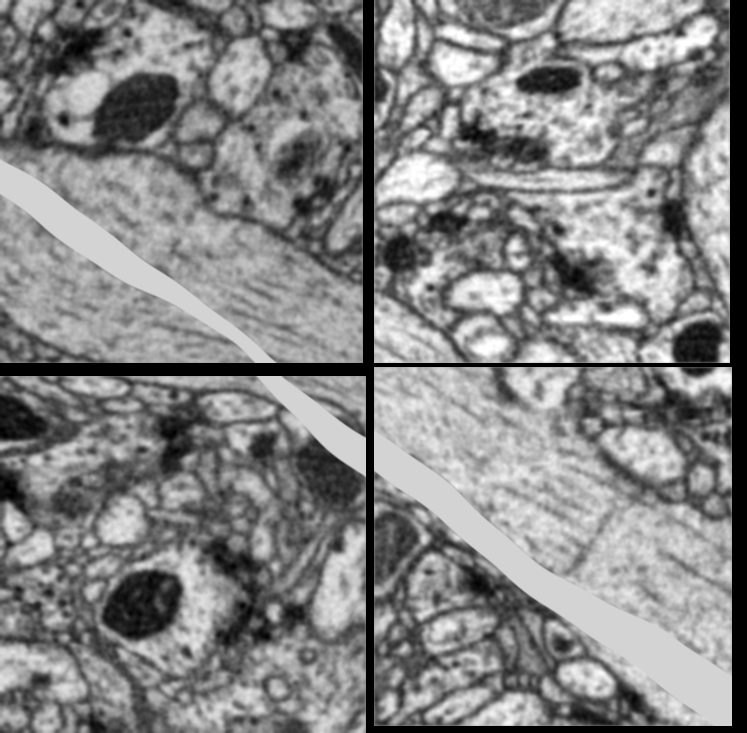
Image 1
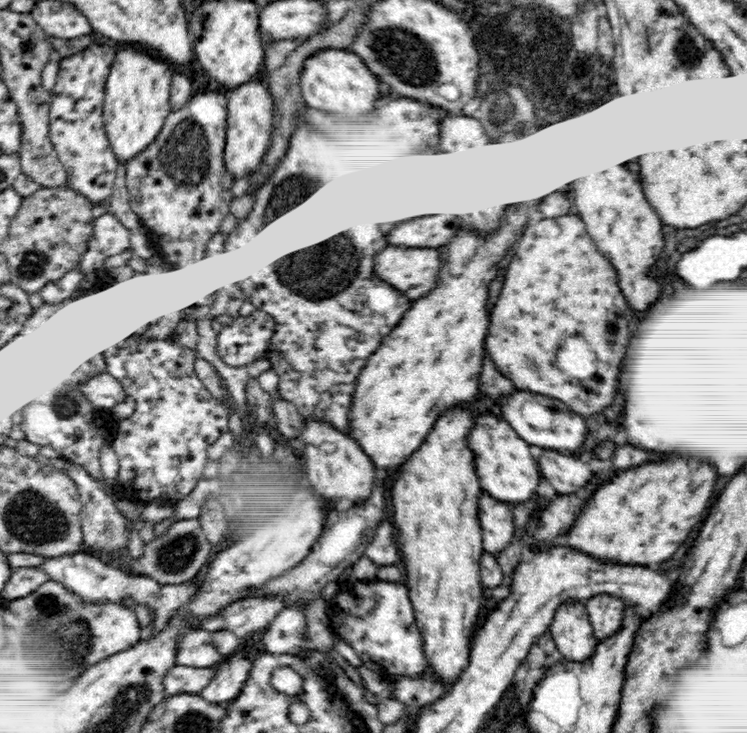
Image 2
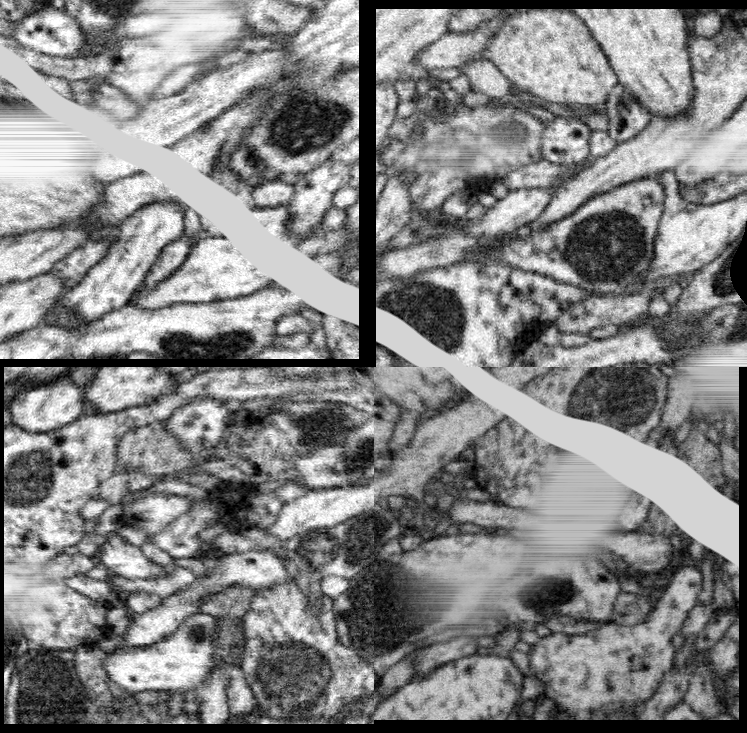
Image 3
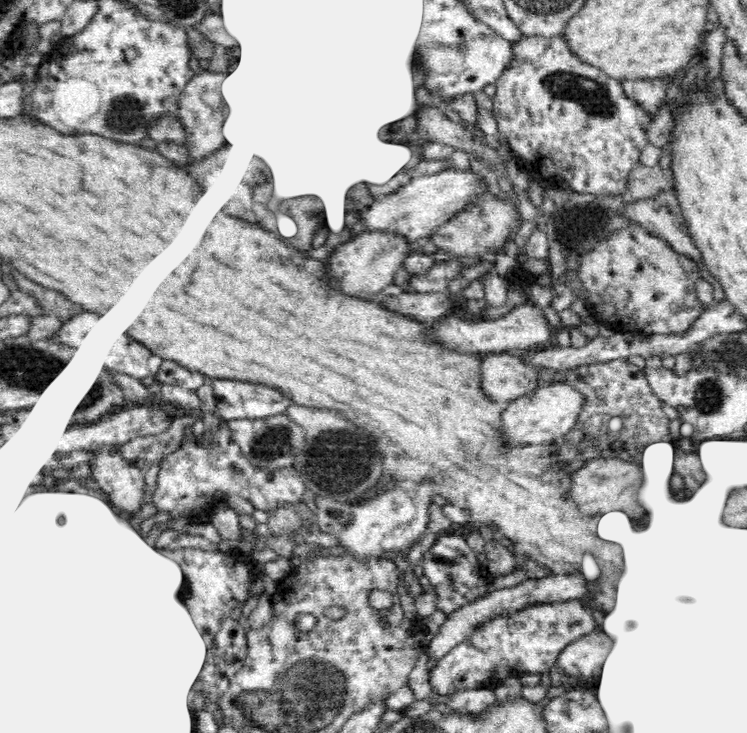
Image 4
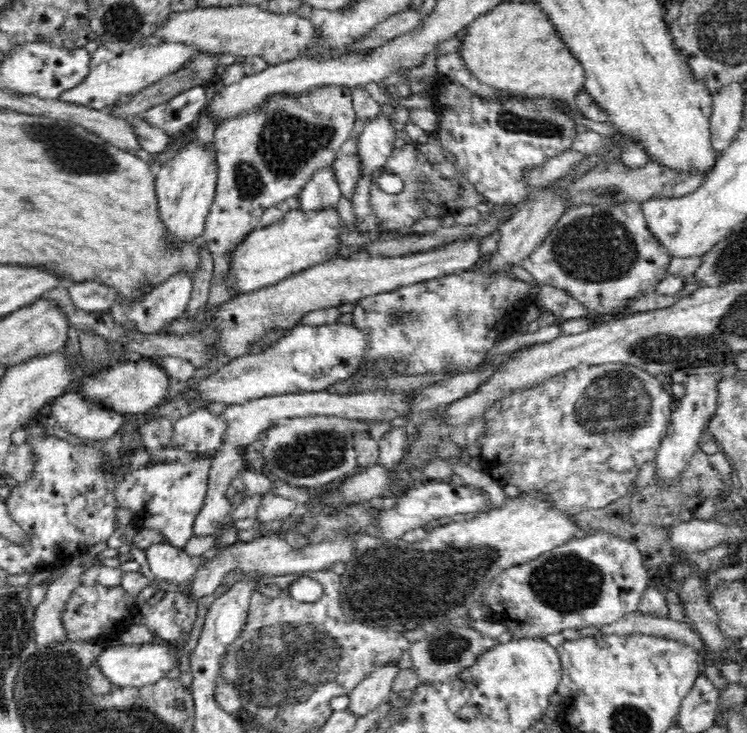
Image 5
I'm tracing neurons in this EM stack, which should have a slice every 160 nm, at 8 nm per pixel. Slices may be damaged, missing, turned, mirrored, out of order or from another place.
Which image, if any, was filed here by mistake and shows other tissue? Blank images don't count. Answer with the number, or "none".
2

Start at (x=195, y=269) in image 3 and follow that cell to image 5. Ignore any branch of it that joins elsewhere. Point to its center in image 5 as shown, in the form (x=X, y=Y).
(x=303, y=239)

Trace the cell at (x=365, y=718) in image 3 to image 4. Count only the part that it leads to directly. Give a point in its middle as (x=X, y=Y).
(x=468, y=620)

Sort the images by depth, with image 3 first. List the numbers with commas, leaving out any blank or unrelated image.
3, 5, 4, 1

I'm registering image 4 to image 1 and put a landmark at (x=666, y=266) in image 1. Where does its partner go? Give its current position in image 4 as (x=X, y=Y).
(x=689, y=303)

